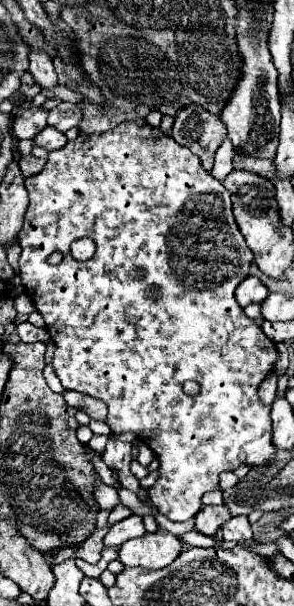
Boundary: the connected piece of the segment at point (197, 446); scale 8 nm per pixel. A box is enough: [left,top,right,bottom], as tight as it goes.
[19,121,277,521]

